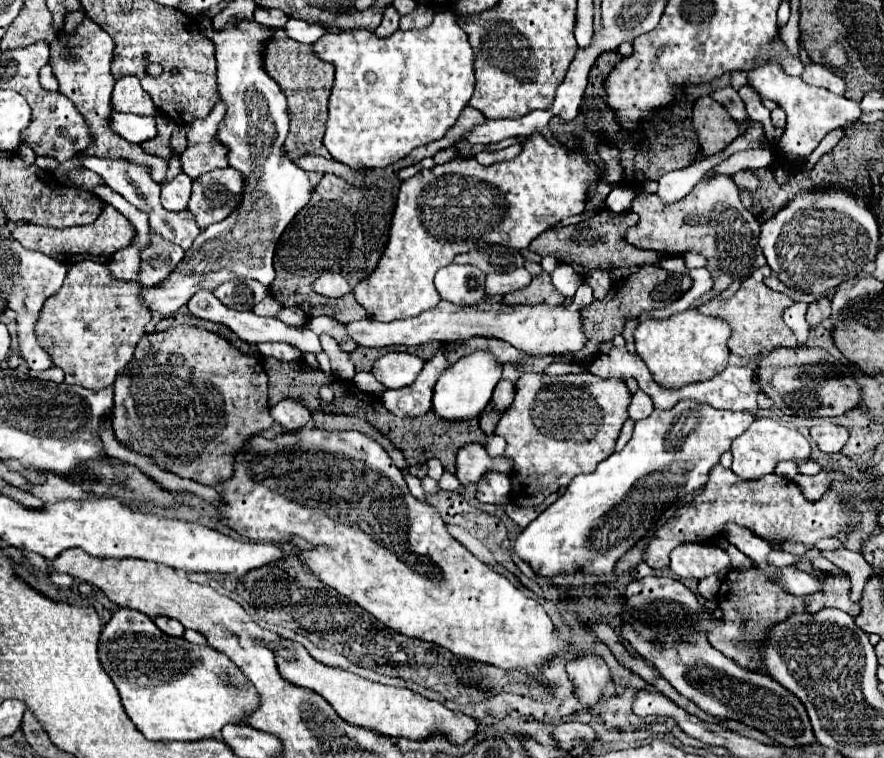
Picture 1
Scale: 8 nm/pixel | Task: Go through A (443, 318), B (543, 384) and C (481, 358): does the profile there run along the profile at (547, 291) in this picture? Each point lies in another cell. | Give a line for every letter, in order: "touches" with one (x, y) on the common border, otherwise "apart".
A: touches (525, 304)
B: apart
C: apart

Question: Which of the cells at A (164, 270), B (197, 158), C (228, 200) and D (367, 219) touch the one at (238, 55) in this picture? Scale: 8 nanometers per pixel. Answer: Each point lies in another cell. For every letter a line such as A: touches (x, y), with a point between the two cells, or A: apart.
A: touches (169, 273)
B: touches (216, 132)
C: touches (240, 200)
D: touches (281, 235)

